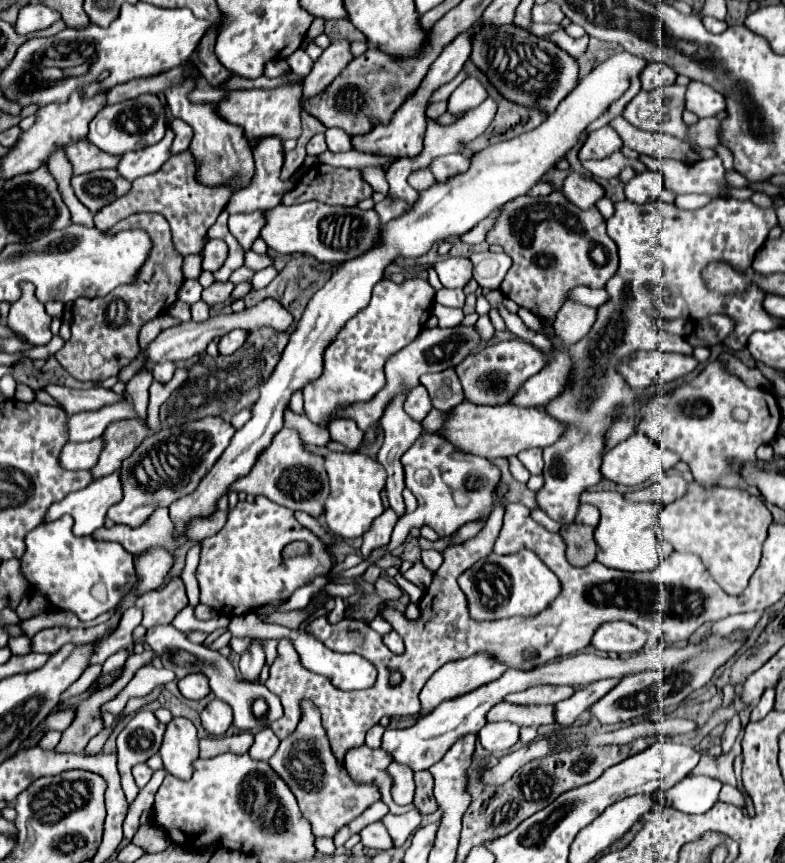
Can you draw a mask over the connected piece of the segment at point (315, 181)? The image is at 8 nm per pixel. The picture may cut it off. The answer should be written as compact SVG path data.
M316 164L302 174L282 204L320 200L332 206L356 206L360 200L372 196L372 192L372 186L362 178L360 170Z

